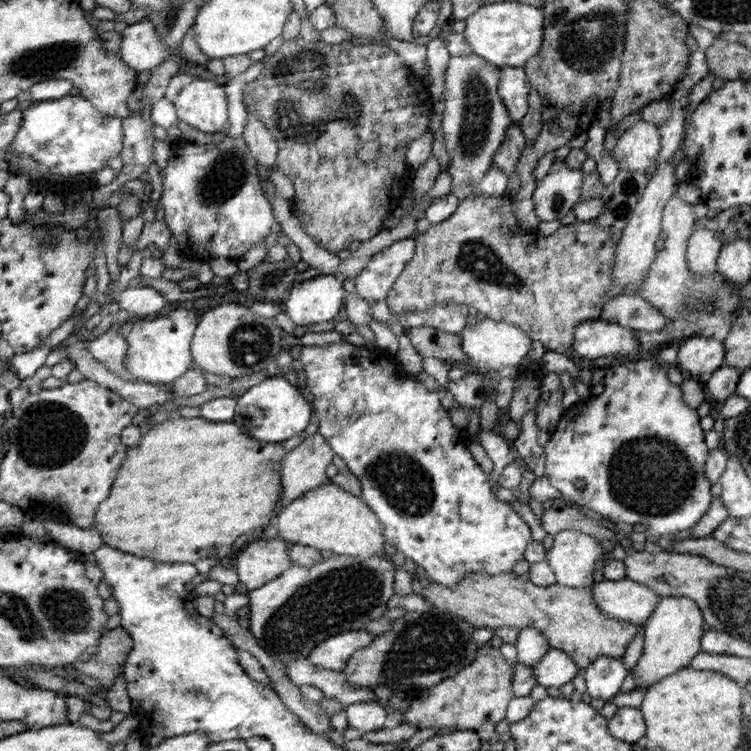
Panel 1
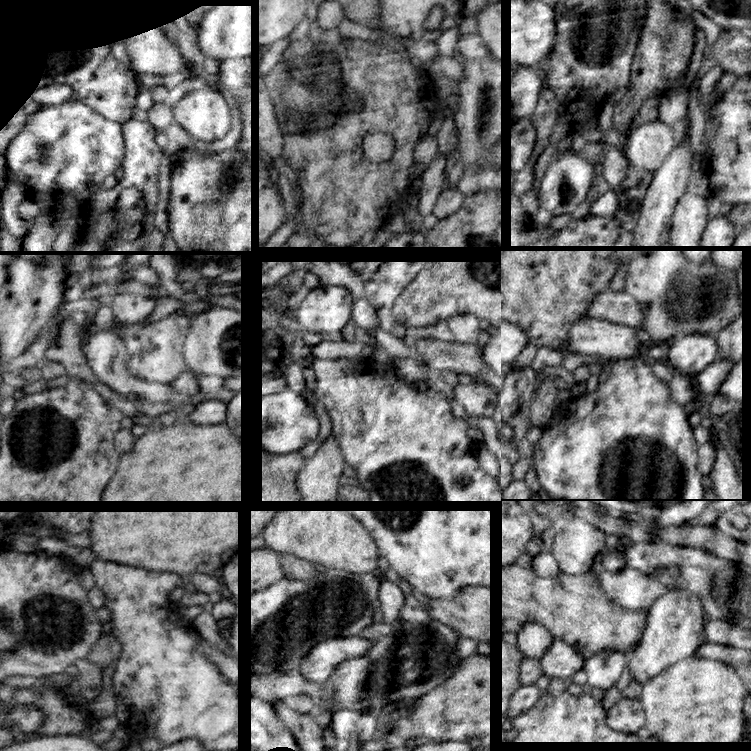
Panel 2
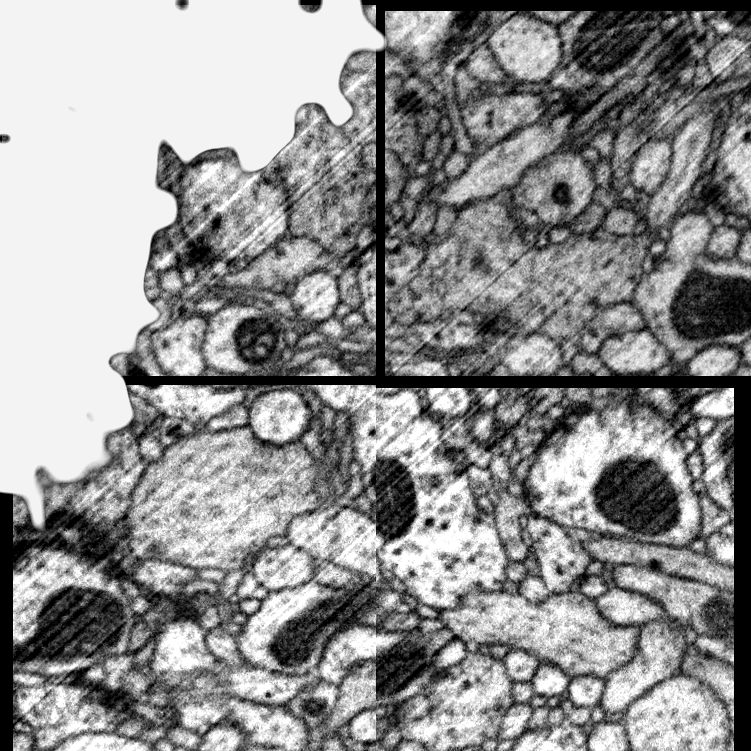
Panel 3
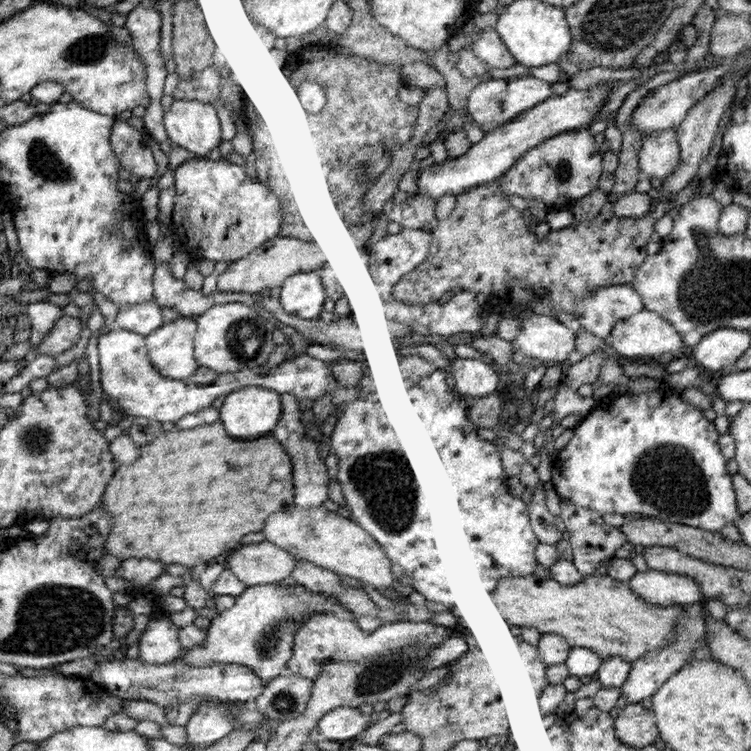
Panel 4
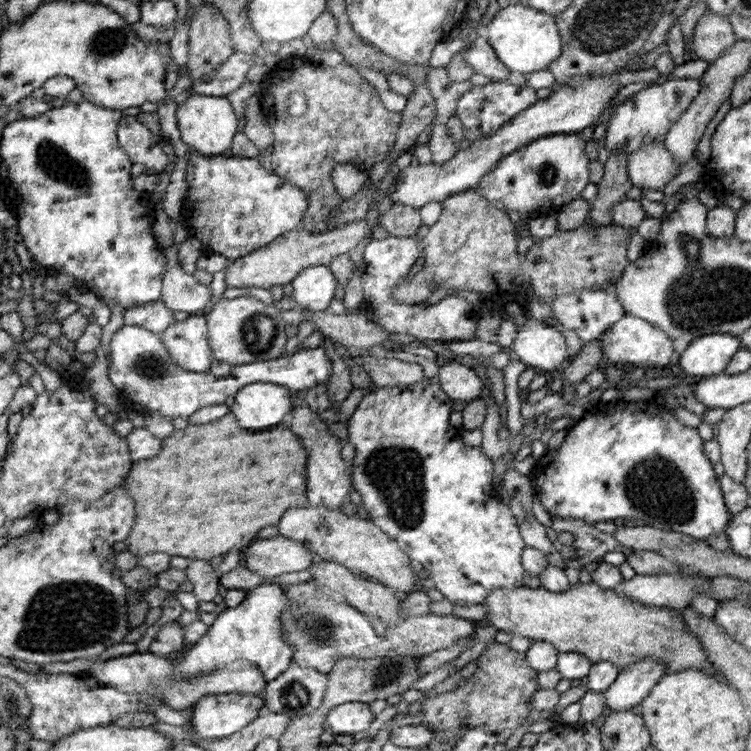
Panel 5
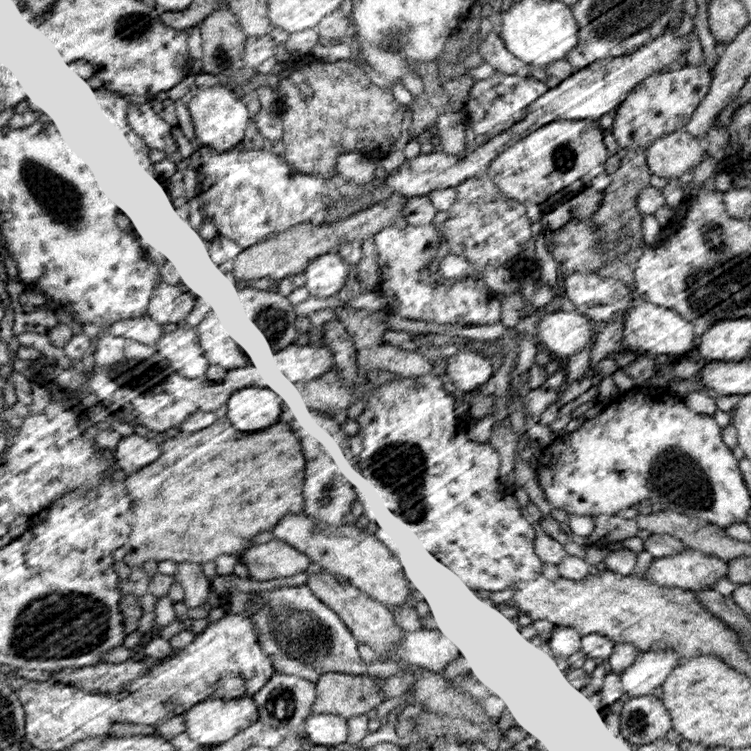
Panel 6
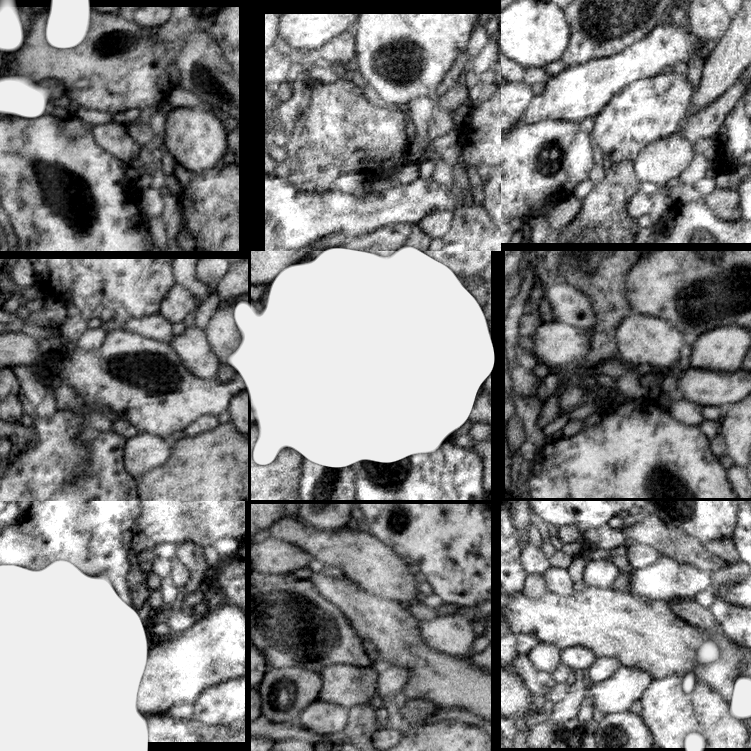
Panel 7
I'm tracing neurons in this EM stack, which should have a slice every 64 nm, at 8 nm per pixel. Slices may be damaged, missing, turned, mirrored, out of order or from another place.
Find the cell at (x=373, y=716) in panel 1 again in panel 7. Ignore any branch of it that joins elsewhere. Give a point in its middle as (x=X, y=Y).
(x=325, y=718)

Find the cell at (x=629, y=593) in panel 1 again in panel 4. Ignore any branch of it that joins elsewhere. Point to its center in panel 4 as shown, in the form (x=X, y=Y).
(x=662, y=589)

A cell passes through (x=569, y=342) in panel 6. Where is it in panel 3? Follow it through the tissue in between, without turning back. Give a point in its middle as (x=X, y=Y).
(x=528, y=356)

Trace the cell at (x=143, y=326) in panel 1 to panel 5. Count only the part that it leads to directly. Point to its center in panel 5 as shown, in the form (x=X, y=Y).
(x=188, y=342)

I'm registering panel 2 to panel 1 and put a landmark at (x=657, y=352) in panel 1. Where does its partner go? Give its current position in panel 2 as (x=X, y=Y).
(x=647, y=349)

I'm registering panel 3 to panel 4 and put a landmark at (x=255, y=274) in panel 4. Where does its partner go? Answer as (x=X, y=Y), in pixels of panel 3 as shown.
(x=267, y=273)

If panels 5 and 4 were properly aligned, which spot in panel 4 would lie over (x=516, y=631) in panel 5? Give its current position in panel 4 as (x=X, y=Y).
(x=529, y=625)

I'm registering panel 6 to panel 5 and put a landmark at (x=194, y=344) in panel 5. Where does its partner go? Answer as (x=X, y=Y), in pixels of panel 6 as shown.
(x=184, y=352)

